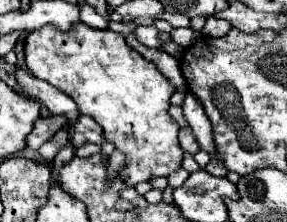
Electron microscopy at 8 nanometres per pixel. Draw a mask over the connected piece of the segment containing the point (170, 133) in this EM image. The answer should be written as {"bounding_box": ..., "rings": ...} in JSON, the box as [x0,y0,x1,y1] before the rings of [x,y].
{"bounding_box":[25,22,183,186],"rings":[[[83,22],[75,24],[69,32],[57,30],[55,26],[47,24],[45,28],[33,30],[25,38],[25,64],[27,70],[37,76],[39,80],[45,80],[71,96],[83,114],[97,120],[97,124],[103,128],[103,136],[107,142],[113,142],[117,150],[127,154],[127,168],[119,170],[119,176],[125,180],[125,184],[135,186],[139,182],[147,182],[153,176],[169,176],[173,170],[181,166],[183,150],[177,140],[179,124],[169,116],[169,98],[175,92],[175,86],[169,82],[169,78],[155,66],[155,62],[145,60],[139,52],[135,52],[131,46],[127,46],[123,34],[113,30],[97,30]]]}

